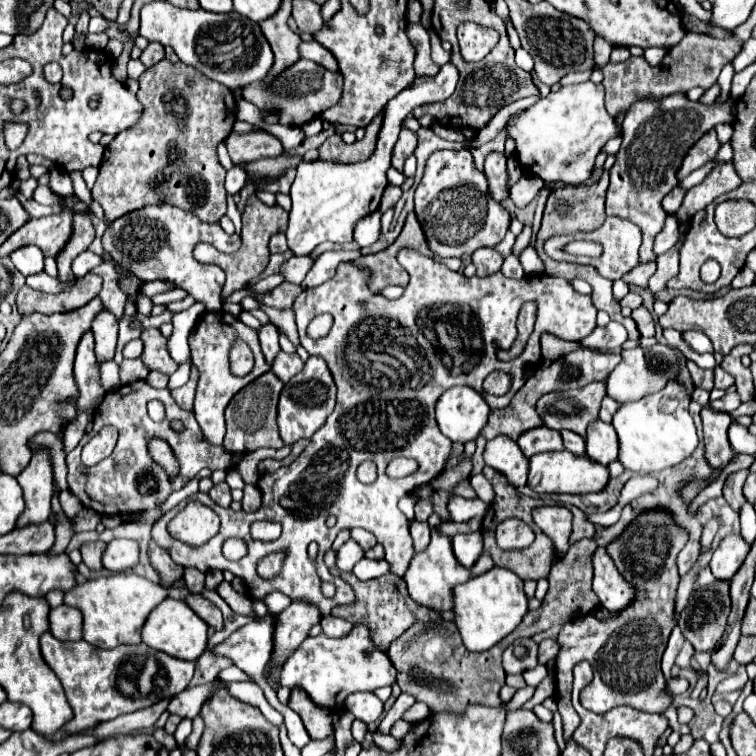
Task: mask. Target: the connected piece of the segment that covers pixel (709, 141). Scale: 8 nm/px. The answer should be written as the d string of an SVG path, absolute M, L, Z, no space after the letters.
M706 132L690 150L688 150L688 156L684 156L684 164L680 166L680 172L676 174L678 180L682 180L684 176L688 176L692 170L704 166L706 162L710 162L716 152L718 152L720 144L718 144L718 138L716 138L716 132Z

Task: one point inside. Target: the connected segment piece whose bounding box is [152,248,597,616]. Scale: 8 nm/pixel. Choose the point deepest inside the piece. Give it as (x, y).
(377, 349)

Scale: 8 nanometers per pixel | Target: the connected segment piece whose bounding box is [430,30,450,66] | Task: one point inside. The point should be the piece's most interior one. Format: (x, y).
(439, 57)

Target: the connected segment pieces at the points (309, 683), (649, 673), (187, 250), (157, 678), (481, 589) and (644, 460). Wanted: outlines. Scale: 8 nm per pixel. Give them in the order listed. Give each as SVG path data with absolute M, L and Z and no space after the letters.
M356 624L348 636L330 638L320 634L316 638L306 638L300 648L282 664L280 684L286 688L302 688L310 700L328 710L342 710L344 700L360 690L376 690L380 686L392 686L396 682L396 670L386 656L380 652L370 636L370 628Z
M662 508L646 510L624 532L606 546L618 572L636 588L636 600L612 618L584 616L562 626L558 634L560 656L556 658L556 704L568 740L580 724L580 716L572 708L573 668L580 660L588 660L594 670L592 682L580 692L580 702L592 712L608 712L614 706L632 706L644 712L664 712L672 706L672 698L662 690L666 680L660 670L660 658L666 648L674 622L674 594L678 586L676 556L688 542L688 532L680 528L672 514Z
M150 204L136 212L128 212L126 216L110 222L102 236L104 250L140 280L172 280L172 276L190 276L190 296L198 302L206 302L206 310L220 310L220 290L226 278L224 270L196 262L192 256L196 242L212 242L212 246L220 252L236 252L240 236L226 234L218 222L204 224L196 214L184 212L172 204Z
M50 632L42 636L40 642L42 656L54 674L60 678L68 704L74 712L74 718L54 736L48 736L50 742L60 742L84 730L94 730L100 722L114 720L124 712L134 712L146 706L156 704L166 696L176 696L194 674L196 660L176 660L164 652L156 652L146 644L136 646L118 646L114 650L96 652L88 642L60 642Z
M492 568L480 576L470 578L466 584L452 588L454 624L462 642L472 652L484 652L506 638L528 612L528 598L522 590L524 582L508 568Z
M668 380L668 386L664 390L648 394L636 402L620 404L620 408L612 416L612 426L614 426L614 430L618 434L618 442L620 442L618 460L622 462L622 466L626 470L636 472L636 474L656 474L656 472L664 470L666 466L680 464L684 458L688 458L694 452L694 448L698 446L698 436L696 436L694 422L688 414L688 402L690 402L690 396L688 396L684 384L680 380Z

